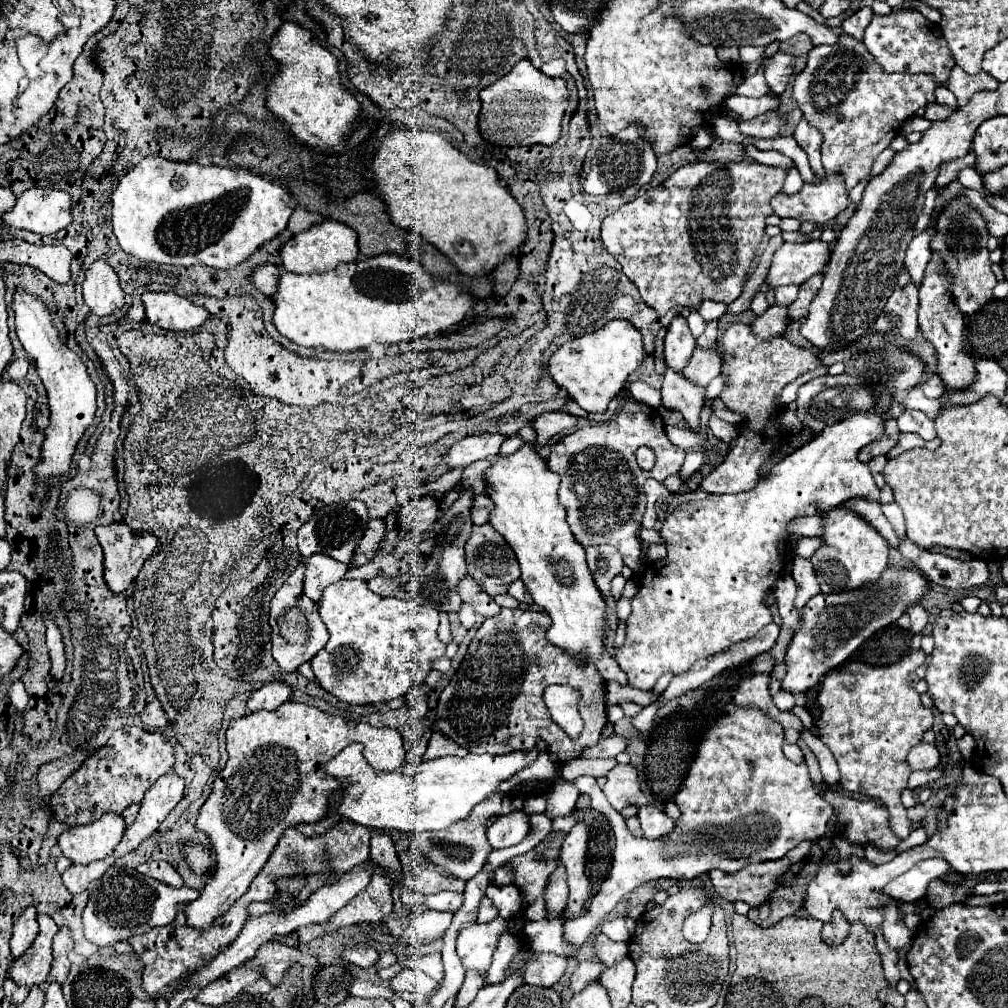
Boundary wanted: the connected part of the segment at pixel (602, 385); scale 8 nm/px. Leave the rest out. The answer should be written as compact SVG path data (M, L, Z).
M611 320L603 328L565 342L549 360L551 378L587 412L605 412L607 404L623 390L625 380L645 360L643 336L627 320Z

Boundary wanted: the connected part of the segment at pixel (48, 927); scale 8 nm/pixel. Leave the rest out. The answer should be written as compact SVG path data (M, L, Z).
M39 914L37 920L39 920L39 934L35 942L23 956L15 958L9 968L9 978L25 988L41 986L47 982L51 962L53 962L51 942L59 930L59 926L47 914Z

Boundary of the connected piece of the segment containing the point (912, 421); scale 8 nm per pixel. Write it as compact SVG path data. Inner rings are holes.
M905 410L897 418L897 424L899 424L901 432L915 432L915 434L919 434L925 440L931 440L931 438L937 436L933 420L921 410Z

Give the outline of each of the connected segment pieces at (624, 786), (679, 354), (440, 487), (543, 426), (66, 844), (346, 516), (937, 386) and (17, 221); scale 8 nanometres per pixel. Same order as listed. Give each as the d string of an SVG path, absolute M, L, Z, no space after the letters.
M617 764L609 774L603 786L603 792L609 804L621 812L625 806L645 806L647 800L637 784L637 770L631 764Z
M677 316L669 326L667 326L667 336L665 336L665 362L673 370L683 370L687 366L691 354L695 350L695 338L687 326L687 320L683 316Z
M456 468L452 471L447 471L437 480L422 486L420 489L421 494L423 496L426 496L428 495L429 492L441 492L441 493L448 492L458 483L462 475L462 472L463 472L462 468Z
M547 412L535 418L533 426L537 430L537 448L543 448L547 444L547 440L567 428L577 426L579 418L567 412Z
M103 814L99 820L73 826L57 840L63 856L75 864L89 864L93 860L109 856L125 834L125 820L121 814Z
M349 500L349 502L339 502L339 504L329 504L321 510L317 510L311 520L307 520L299 532L297 532L297 542L299 542L299 552L303 558L309 558L313 554L327 554L339 562L347 562L353 566L353 554L355 548L359 546L359 540L363 538L363 532L367 530L369 522L369 512L367 506L361 500Z
M931 372L931 374L927 374L925 382L921 384L921 390L927 398L941 398L943 396L943 382L937 374Z
M31 188L17 198L11 212L3 214L3 222L41 236L55 234L71 224L71 204L71 196L63 190Z

